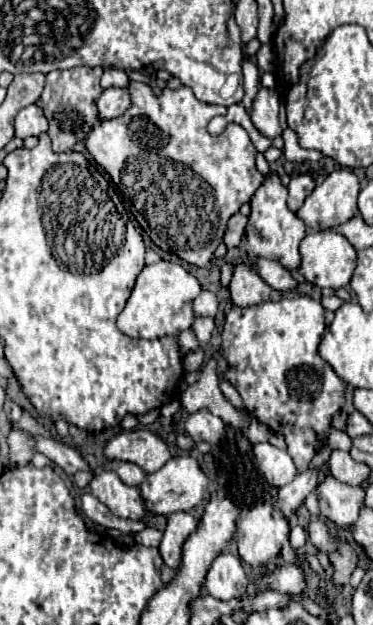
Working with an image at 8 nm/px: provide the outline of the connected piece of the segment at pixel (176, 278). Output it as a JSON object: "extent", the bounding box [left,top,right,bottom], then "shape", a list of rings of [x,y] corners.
{"extent":[117,260,201,340],"shape":[[[161,260],[153,266],[145,266],[137,276],[135,288],[117,316],[117,326],[123,334],[131,338],[143,340],[157,340],[163,336],[179,336],[179,332],[187,330],[195,316],[193,316],[193,300],[201,292],[201,286],[193,274],[177,263]]]}

